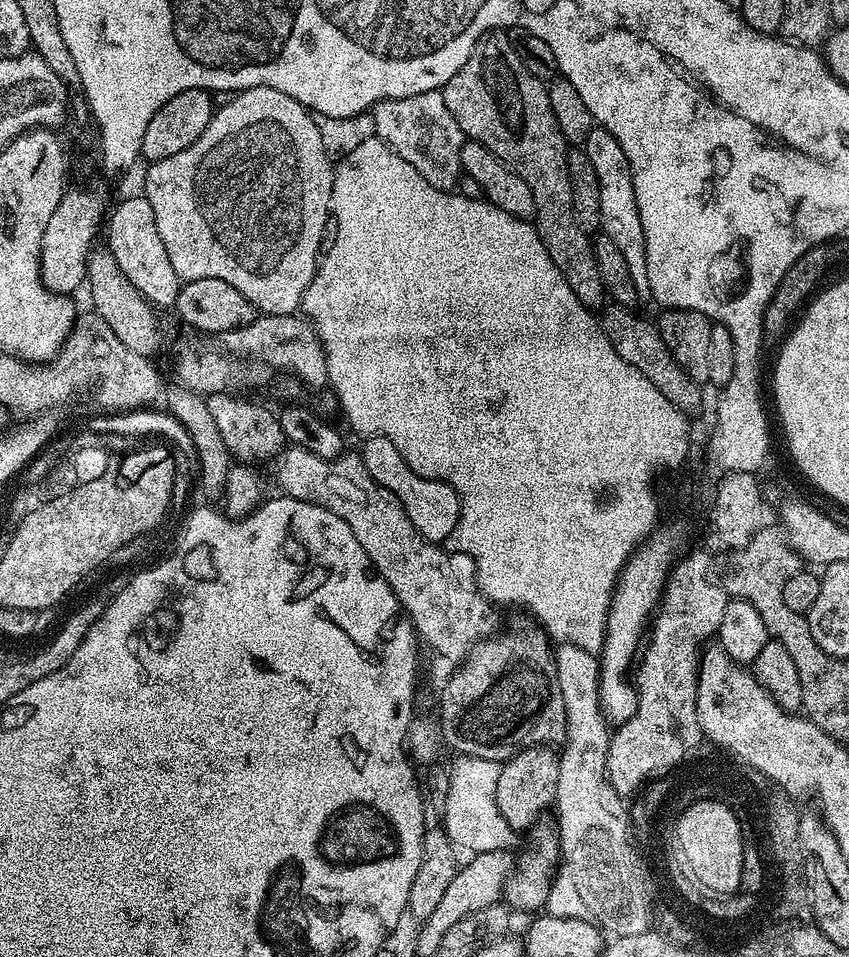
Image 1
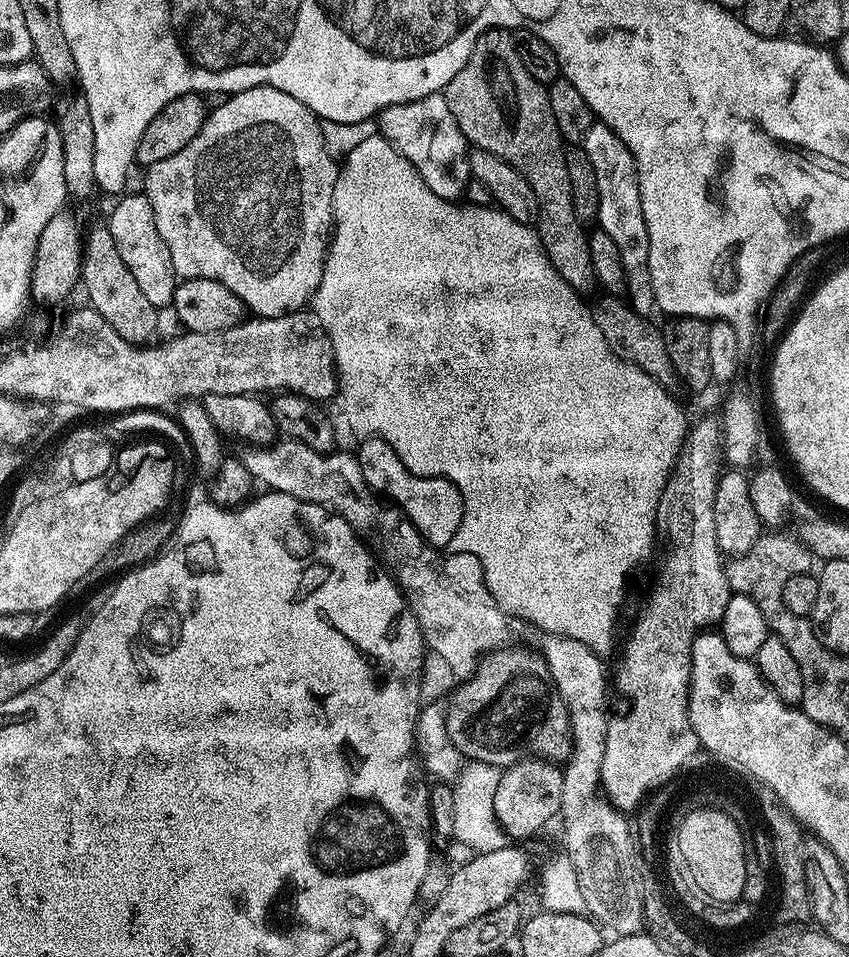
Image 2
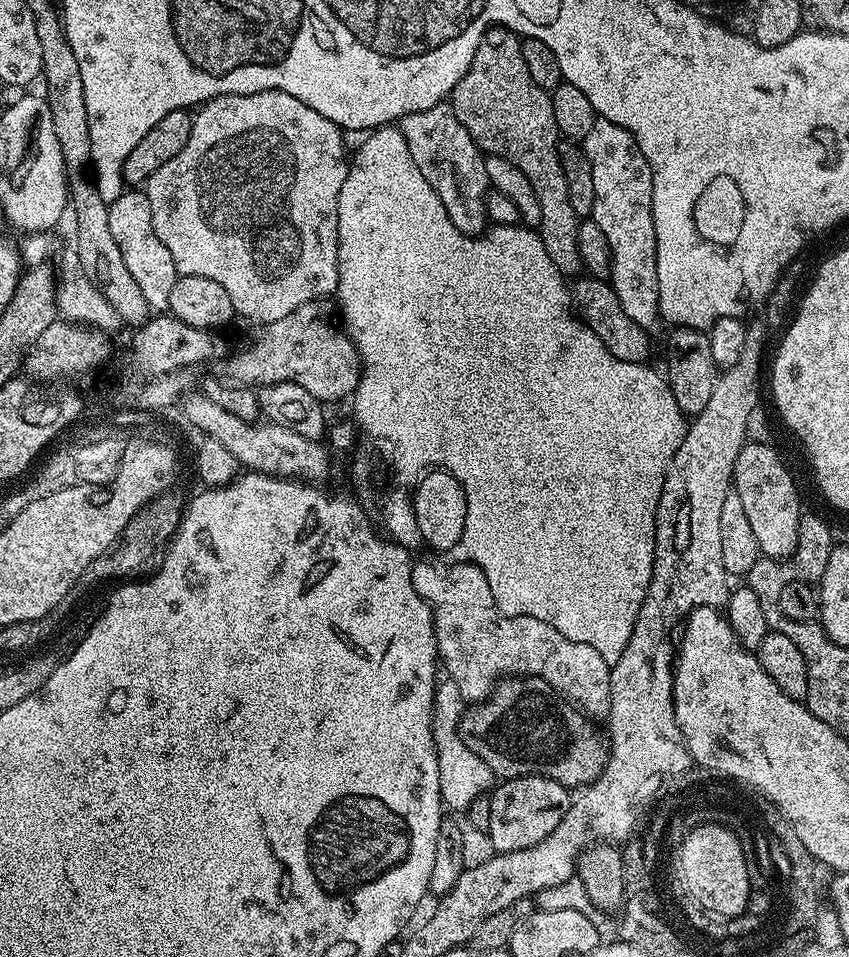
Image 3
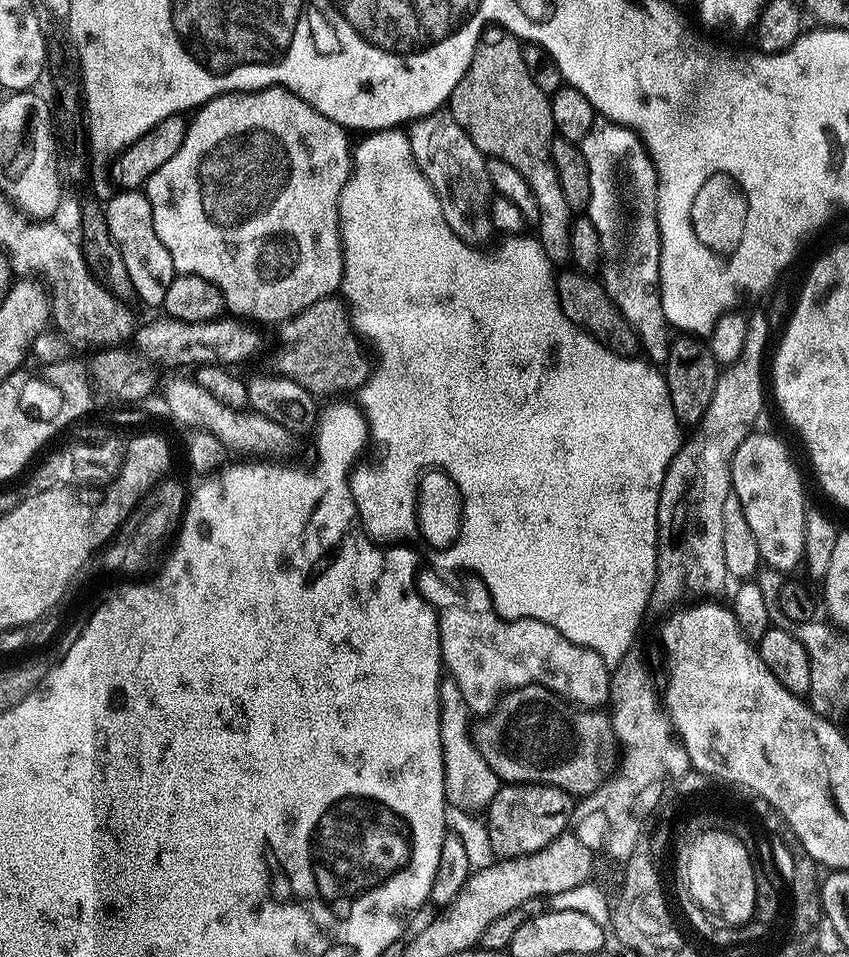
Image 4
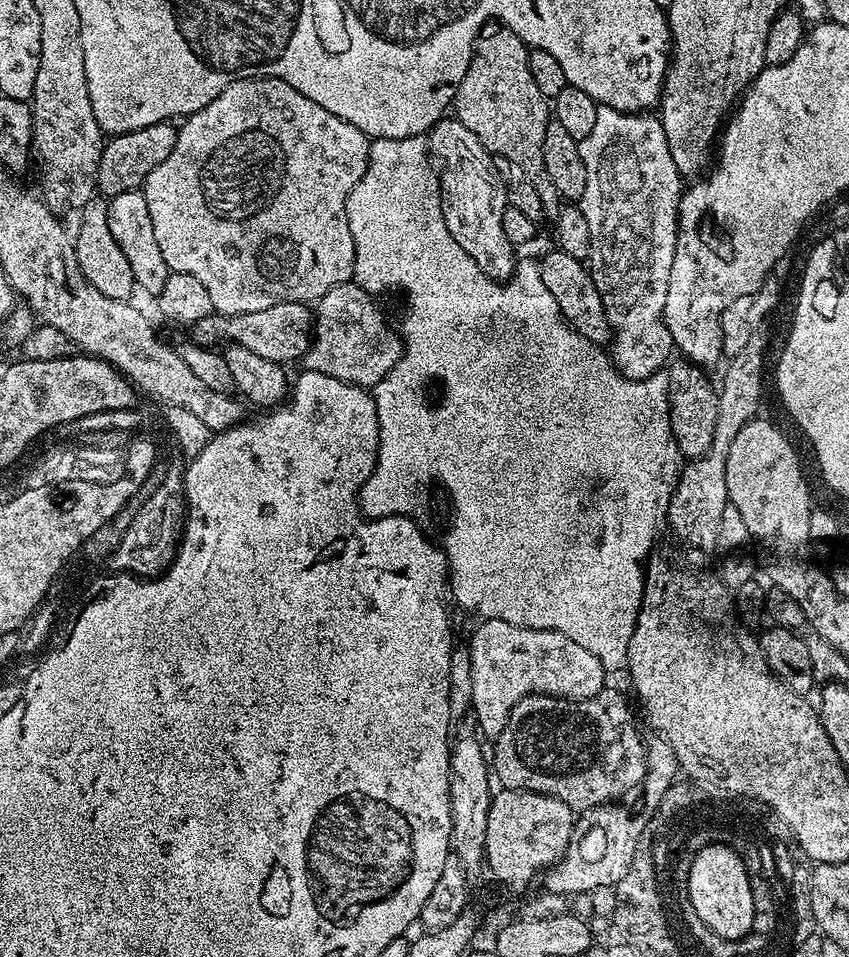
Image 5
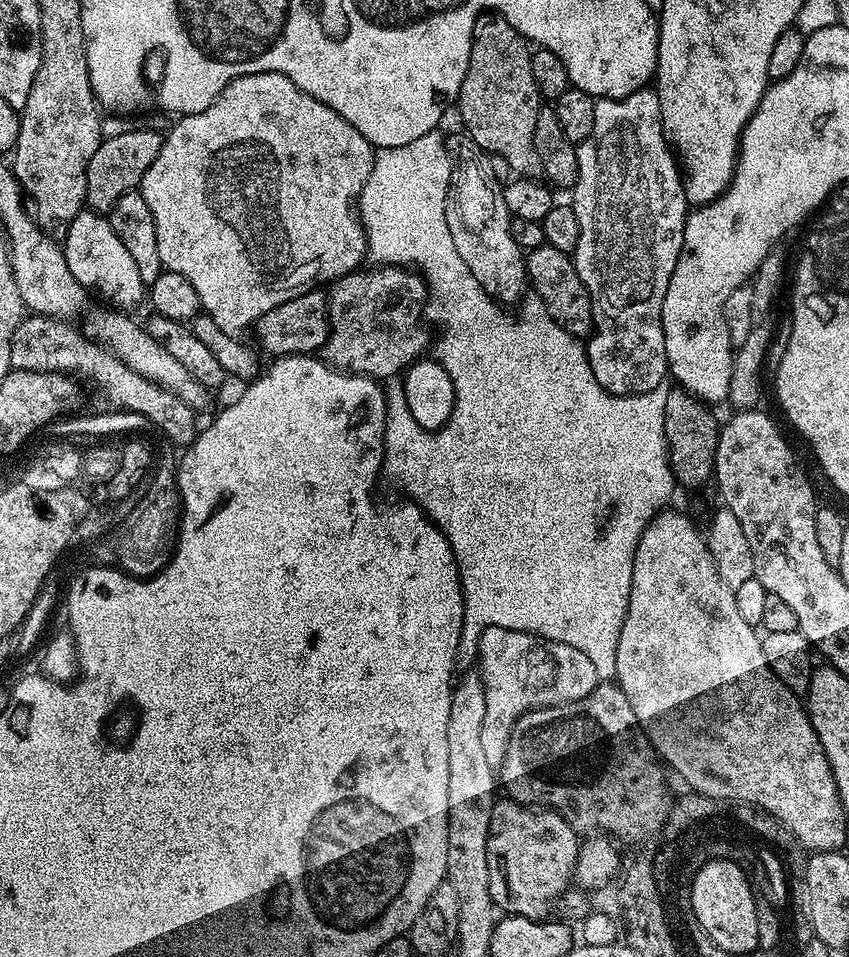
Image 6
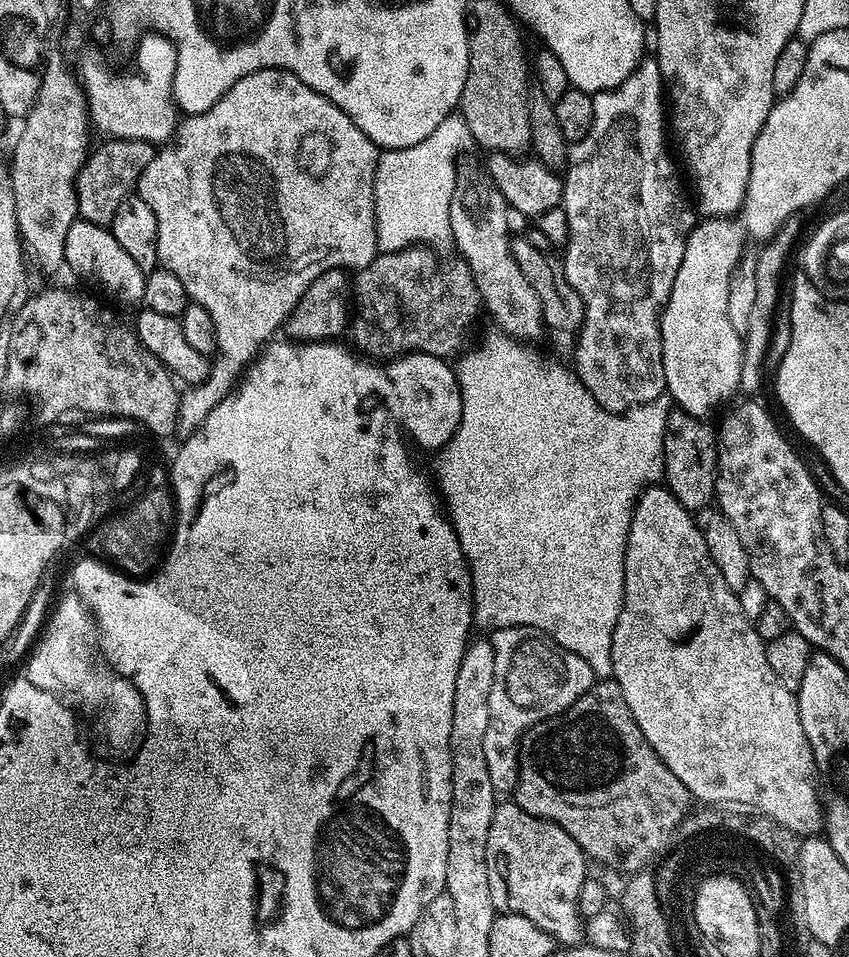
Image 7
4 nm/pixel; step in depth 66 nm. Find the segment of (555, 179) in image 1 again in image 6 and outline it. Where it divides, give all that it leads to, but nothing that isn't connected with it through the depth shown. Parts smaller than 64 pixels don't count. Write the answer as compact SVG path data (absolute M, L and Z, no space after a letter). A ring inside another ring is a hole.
M499 14L479 16L470 31L470 62L458 97L463 131L483 152L496 158L501 156L517 177L543 177L542 162L538 150L534 150L534 126L538 123L542 97L534 82L534 70L530 70L529 41Z

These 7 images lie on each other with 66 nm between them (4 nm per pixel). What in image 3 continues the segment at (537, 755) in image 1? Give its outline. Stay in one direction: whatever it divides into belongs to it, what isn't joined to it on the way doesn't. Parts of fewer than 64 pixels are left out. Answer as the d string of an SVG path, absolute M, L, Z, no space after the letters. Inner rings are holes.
M516 776L513 780L504 780L495 785L491 796L488 836L497 853L526 850L545 840L562 822L573 801L569 789L545 776Z

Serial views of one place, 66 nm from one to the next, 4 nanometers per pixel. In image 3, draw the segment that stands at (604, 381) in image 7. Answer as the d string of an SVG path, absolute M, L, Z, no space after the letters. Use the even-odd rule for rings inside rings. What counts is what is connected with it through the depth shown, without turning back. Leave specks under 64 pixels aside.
M596 119L590 126L590 134L582 142L586 158L590 158L590 170L594 170L594 206L591 219L602 226L602 234L606 234L606 242L612 255L612 271L610 283L618 302L622 302L622 310L638 322L638 326L655 330L662 324L660 303L658 302L658 270L656 269L656 235L654 234L654 218L652 217L652 168L646 162L642 150L636 145L636 137L609 120Z

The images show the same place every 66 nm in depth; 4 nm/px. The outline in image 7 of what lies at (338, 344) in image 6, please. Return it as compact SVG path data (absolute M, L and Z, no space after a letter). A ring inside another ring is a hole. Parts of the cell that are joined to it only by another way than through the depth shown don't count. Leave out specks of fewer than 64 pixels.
M413 244L397 252L380 252L351 277L350 292L354 297L354 315L350 320L351 343L365 357L376 362L391 362L397 356L406 356L410 352L425 352L431 356L452 358L465 347L464 339L471 334L476 319L482 316L480 291L472 271L463 260L456 258L453 264L443 264L435 255L439 256L423 244Z

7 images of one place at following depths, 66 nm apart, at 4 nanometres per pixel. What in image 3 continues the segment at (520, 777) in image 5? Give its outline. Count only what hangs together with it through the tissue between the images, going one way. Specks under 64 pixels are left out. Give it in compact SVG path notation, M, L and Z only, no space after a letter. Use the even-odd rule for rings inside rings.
M519 674L499 681L499 683L493 687L487 700L482 700L479 704L469 707L467 711L465 711L464 717L460 719L460 733L462 734L462 742L466 742L466 746L470 746L470 750L474 750L474 754L478 754L478 758L482 758L482 762L486 762L486 766L490 766L493 777L513 780L516 776L545 776L554 782L558 782L566 789L580 790L595 782L602 774L604 767L608 765L609 745L606 743L605 737L601 735L601 733L600 736L596 733L595 726L588 723L592 723L590 722L589 717L585 715L583 711L570 706L567 699L557 695L553 688L548 685L541 676L525 676Z

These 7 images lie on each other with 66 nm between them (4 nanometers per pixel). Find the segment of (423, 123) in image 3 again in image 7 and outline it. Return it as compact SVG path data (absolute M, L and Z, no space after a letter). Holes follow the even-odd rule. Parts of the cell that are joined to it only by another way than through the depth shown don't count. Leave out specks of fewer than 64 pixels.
M468 164L456 169L456 189L454 198L450 202L450 230L452 244L457 248L459 259L463 260L472 271L474 282L480 291L480 302L485 313L492 315L492 320L499 331L511 336L514 340L536 342L543 332L546 332L542 302L538 302L538 294L534 294L534 286L526 282L526 274L518 270L518 262L512 257L513 237L508 236L508 216L510 209L506 198L494 186L494 182L483 171L480 172L474 165Z

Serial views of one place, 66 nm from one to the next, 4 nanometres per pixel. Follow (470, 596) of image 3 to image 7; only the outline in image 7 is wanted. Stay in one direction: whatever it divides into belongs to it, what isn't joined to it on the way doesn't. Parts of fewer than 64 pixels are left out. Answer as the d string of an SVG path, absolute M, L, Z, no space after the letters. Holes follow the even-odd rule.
M497 628L491 633L494 646L494 687L490 690L490 723L486 725L486 735L482 747L486 754L486 767L490 774L490 786L498 794L515 793L520 777L520 740L527 728L538 722L559 716L582 694L586 694L594 683L590 666L570 650L558 646L545 632L536 628Z

